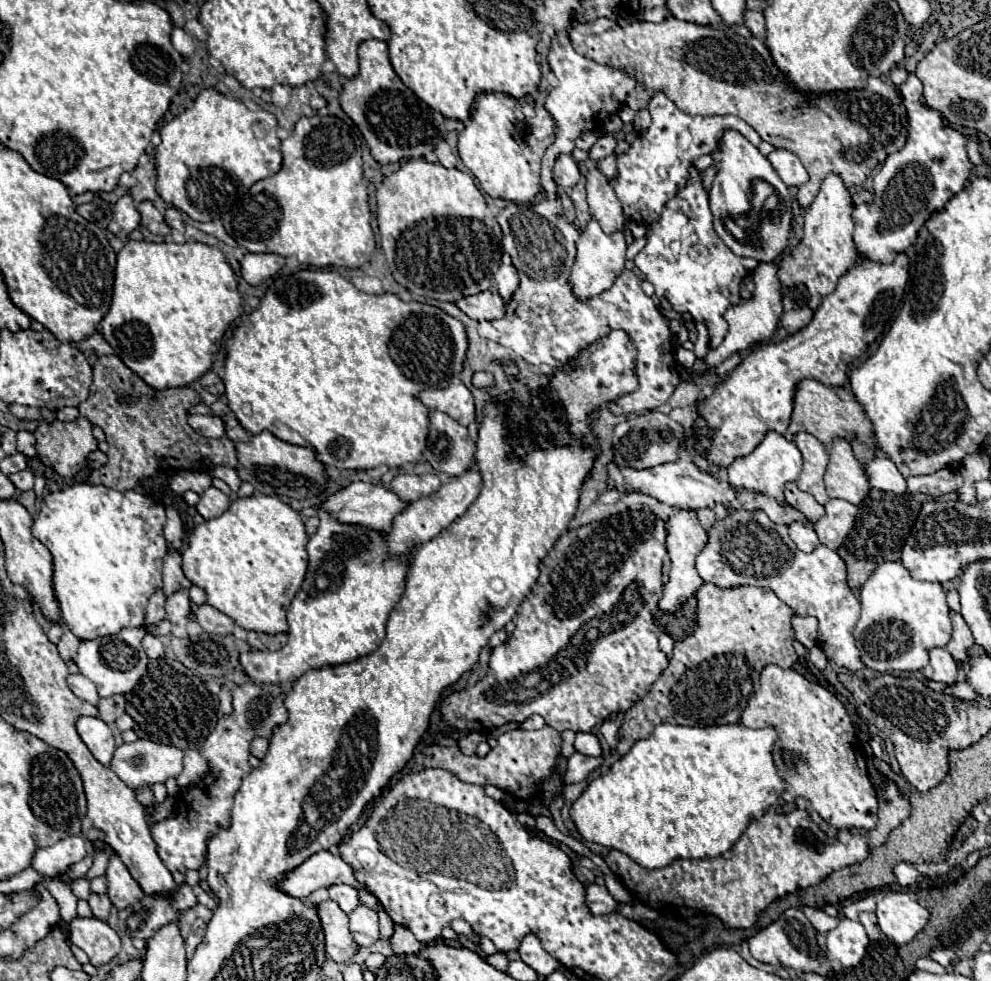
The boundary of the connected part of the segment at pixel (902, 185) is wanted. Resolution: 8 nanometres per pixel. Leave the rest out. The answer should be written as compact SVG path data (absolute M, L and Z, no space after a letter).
M909 74L907 82L899 86L903 104L909 116L909 140L903 150L891 154L883 168L873 178L873 202L853 206L855 232L853 240L859 252L859 260L893 262L893 258L905 252L917 238L919 228L933 210L941 210L945 202L963 190L965 180L971 174L973 164L967 158L965 138L939 120L937 110L923 102L923 84L915 74Z

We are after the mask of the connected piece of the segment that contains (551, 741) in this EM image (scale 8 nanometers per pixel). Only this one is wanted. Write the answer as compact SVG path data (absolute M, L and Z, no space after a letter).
M545 726L541 730L517 728L517 730L511 730L511 732L505 732L503 736L499 736L499 744L495 748L491 748L491 752L485 758L463 756L459 752L459 748L429 746L425 750L423 764L427 768L449 770L451 774L455 774L457 778L461 778L463 782L469 782L469 784L477 784L477 786L493 784L519 800L527 800L539 792L541 780L551 774L555 756L559 754L559 750L561 750L561 736L551 726Z

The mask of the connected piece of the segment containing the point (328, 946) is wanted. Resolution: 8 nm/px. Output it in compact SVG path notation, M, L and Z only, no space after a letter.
M327 900L317 906L321 918L321 928L325 932L325 954L335 962L349 962L357 952L357 942L349 934L349 918L337 906L337 902Z

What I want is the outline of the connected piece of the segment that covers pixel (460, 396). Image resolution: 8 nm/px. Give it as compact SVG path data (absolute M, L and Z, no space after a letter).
M449 384L447 388L435 388L435 390L423 390L419 394L419 400L431 408L449 414L453 420L457 420L463 426L469 426L475 422L475 404L469 388L465 384Z

